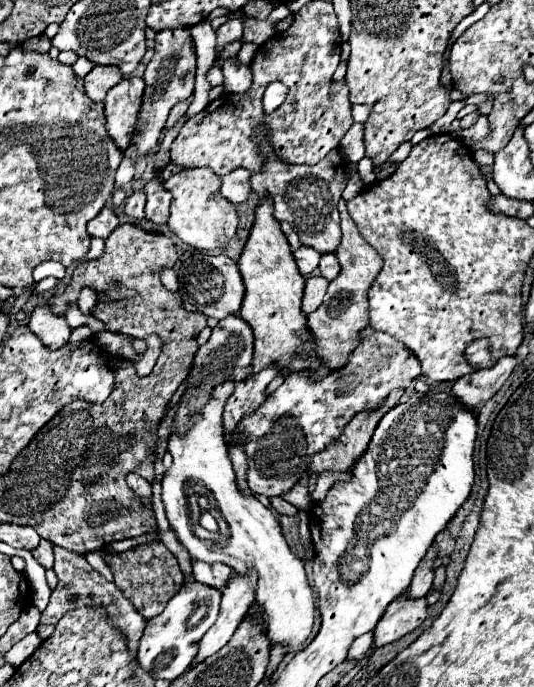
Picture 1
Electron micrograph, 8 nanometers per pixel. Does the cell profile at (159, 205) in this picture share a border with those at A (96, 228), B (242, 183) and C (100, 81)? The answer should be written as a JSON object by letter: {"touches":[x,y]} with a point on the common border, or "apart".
{"A":"apart","B":"apart","C":"apart"}

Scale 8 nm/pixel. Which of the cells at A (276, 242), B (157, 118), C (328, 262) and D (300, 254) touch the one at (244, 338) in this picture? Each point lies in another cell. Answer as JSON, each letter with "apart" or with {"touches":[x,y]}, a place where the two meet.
{"A":{"touches":[253,348]},"B":"apart","C":"apart","D":"apart"}

